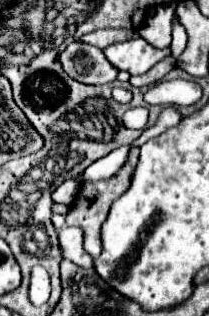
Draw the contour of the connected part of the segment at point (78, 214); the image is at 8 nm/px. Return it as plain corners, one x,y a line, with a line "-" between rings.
134,146
134,148
130,150
130,156
128,156
126,164
124,164
124,168
122,168
114,178
86,184
86,186
78,192
78,204
76,204
76,208
66,216
66,224
68,224
68,226
80,226
80,228
86,230
84,248
86,248
86,252
90,252
94,258
100,256
100,252
102,252
102,236
100,236
100,230
102,230
102,224
104,224
104,220
106,220
106,216
108,216
108,210
110,210
112,202
114,202
116,198
120,198
120,196
130,188
130,180
132,180
132,174
134,174
134,170
136,170
138,156
140,156
140,148

